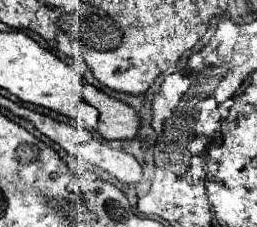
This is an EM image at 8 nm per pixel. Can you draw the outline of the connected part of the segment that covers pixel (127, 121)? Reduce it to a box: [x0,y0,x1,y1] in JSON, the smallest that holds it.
[79,83,139,141]

